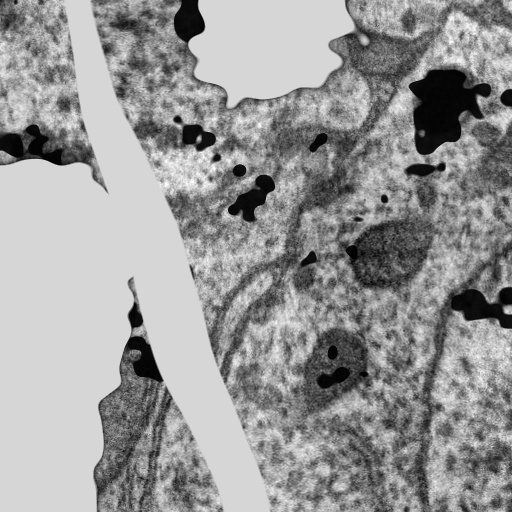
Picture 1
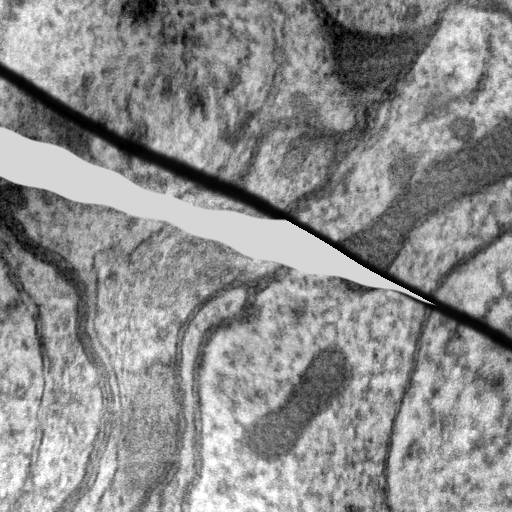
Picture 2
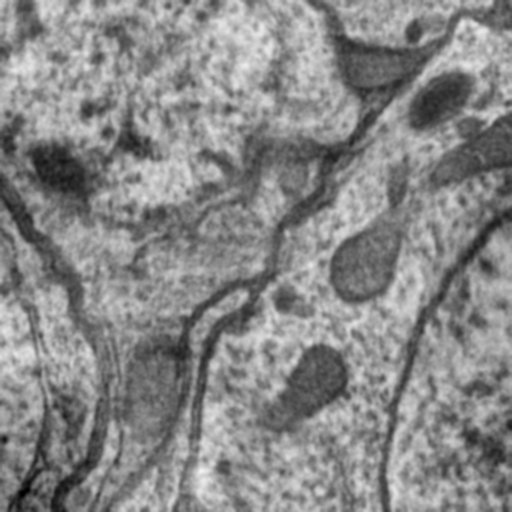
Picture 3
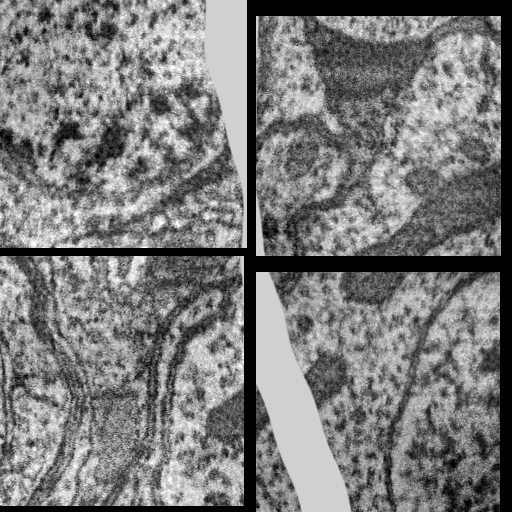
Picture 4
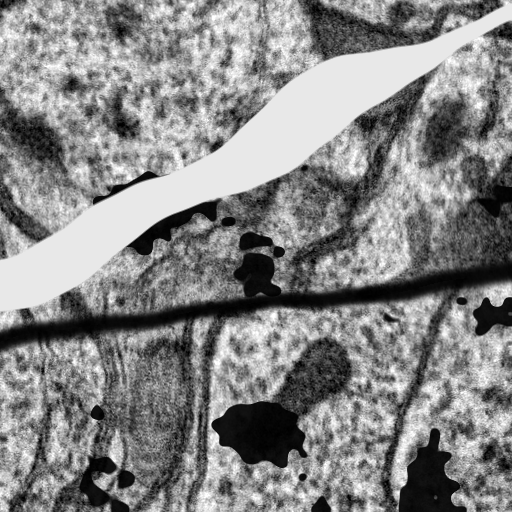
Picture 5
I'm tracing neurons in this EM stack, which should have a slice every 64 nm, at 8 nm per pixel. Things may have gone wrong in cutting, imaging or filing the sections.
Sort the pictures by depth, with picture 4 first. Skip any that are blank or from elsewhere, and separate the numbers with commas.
4, 2, 5, 3, 1

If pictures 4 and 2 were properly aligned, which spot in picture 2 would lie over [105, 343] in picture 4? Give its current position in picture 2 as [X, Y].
[136, 350]

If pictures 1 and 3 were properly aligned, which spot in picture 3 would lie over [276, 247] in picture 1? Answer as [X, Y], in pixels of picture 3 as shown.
[254, 264]

